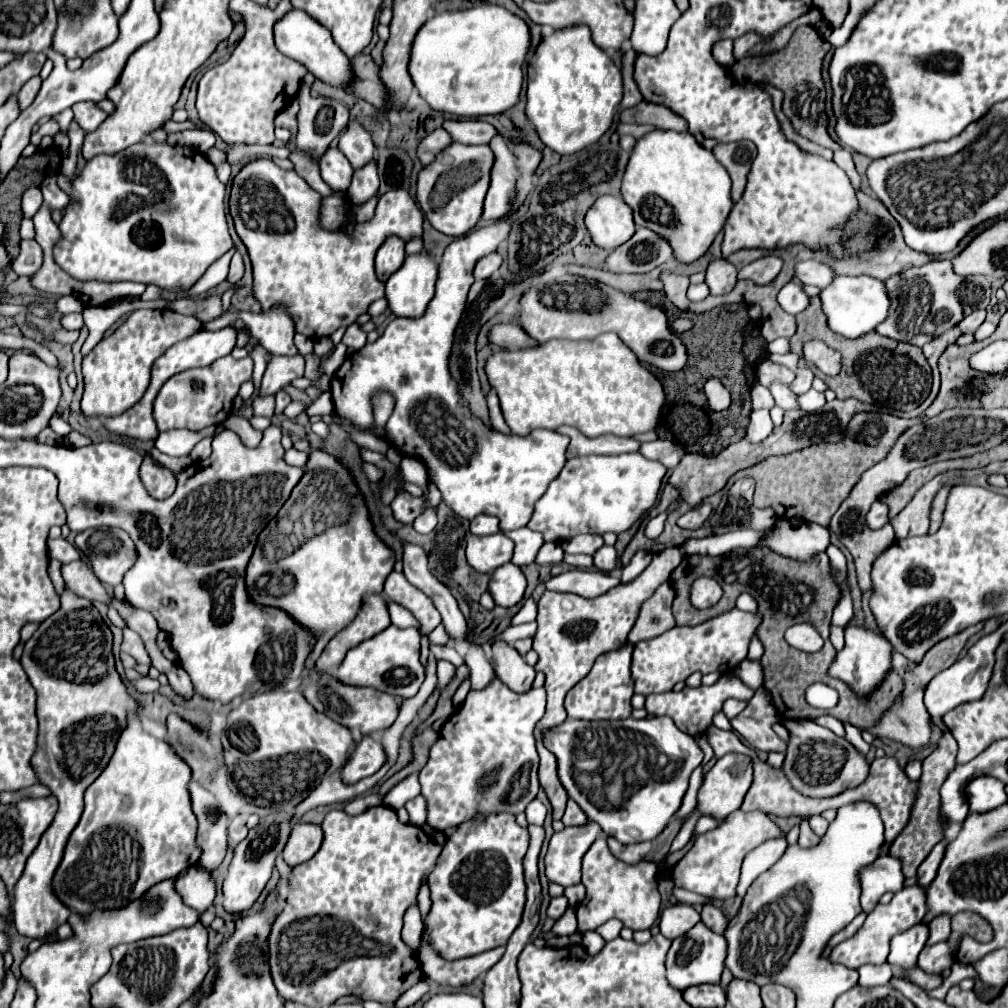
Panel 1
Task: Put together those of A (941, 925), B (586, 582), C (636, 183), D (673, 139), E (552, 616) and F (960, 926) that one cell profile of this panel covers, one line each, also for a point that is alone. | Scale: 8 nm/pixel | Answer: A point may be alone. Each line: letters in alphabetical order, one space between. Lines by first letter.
A
B
C D
E
F

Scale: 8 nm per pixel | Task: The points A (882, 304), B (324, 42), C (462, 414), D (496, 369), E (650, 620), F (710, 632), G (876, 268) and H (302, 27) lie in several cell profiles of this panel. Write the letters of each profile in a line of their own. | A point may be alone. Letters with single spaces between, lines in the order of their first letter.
A
B H
C
D
E
F
G

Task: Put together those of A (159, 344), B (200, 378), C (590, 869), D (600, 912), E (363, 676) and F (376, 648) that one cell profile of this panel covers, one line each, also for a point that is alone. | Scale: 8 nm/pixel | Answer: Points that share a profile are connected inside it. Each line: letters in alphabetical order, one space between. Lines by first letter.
A
B
C D
E F

